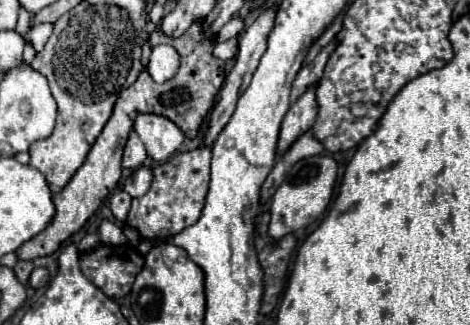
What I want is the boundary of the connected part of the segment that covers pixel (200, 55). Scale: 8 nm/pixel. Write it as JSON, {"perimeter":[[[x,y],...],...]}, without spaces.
{"perimeter":[[[195,21],[179,39],[173,37],[165,37],[161,31],[153,31],[149,41],[143,45],[143,57],[141,61],[147,61],[147,55],[151,53],[151,49],[155,45],[167,43],[173,45],[181,57],[181,65],[175,77],[171,77],[171,81],[165,83],[155,83],[151,79],[151,75],[147,73],[147,69],[141,71],[139,79],[125,91],[121,91],[121,97],[117,99],[115,107],[113,107],[113,115],[107,121],[107,125],[103,127],[101,135],[97,137],[97,141],[93,143],[87,159],[83,161],[83,165],[77,169],[77,173],[71,177],[71,181],[53,195],[53,205],[55,205],[55,217],[51,219],[51,223],[33,239],[29,239],[27,243],[23,243],[17,249],[17,257],[19,259],[35,259],[35,257],[43,257],[43,255],[51,255],[53,251],[59,249],[59,245],[77,229],[83,227],[83,223],[97,211],[97,207],[101,205],[103,197],[107,197],[115,185],[121,179],[121,157],[123,157],[123,147],[127,143],[129,133],[133,131],[133,121],[139,113],[157,113],[163,115],[167,119],[171,119],[187,137],[195,137],[197,129],[203,121],[203,117],[209,113],[209,109],[213,107],[213,99],[219,91],[219,87],[225,81],[225,63],[221,59],[215,59],[211,55],[213,51],[213,41],[203,41],[201,35],[201,21]]]}

